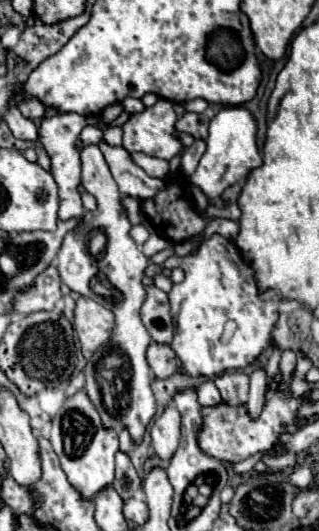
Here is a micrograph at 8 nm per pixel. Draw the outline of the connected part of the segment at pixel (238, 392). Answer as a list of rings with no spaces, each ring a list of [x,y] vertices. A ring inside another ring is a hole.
[[[223,372],[213,378],[215,386],[221,392],[221,398],[229,406],[241,406],[247,402],[249,394],[249,376],[243,372]]]

